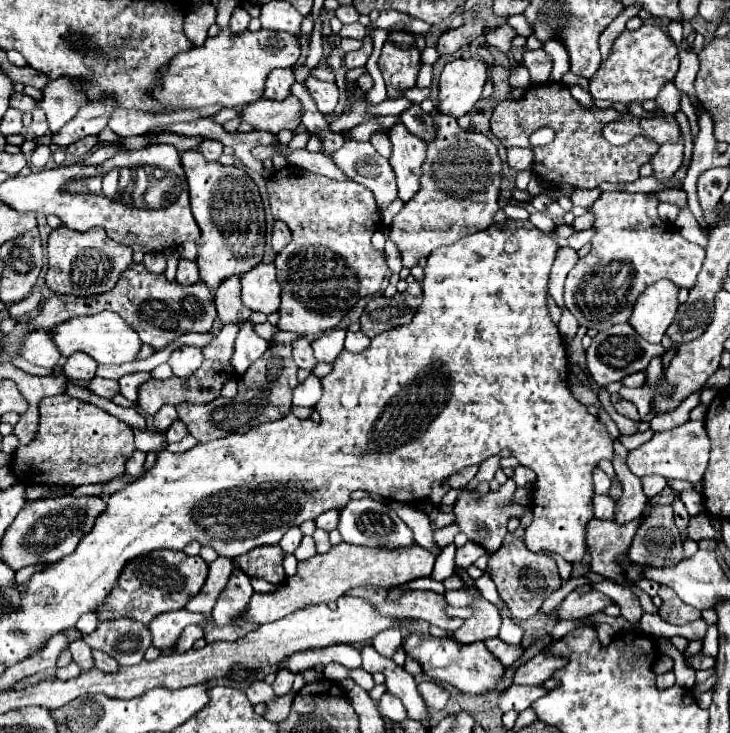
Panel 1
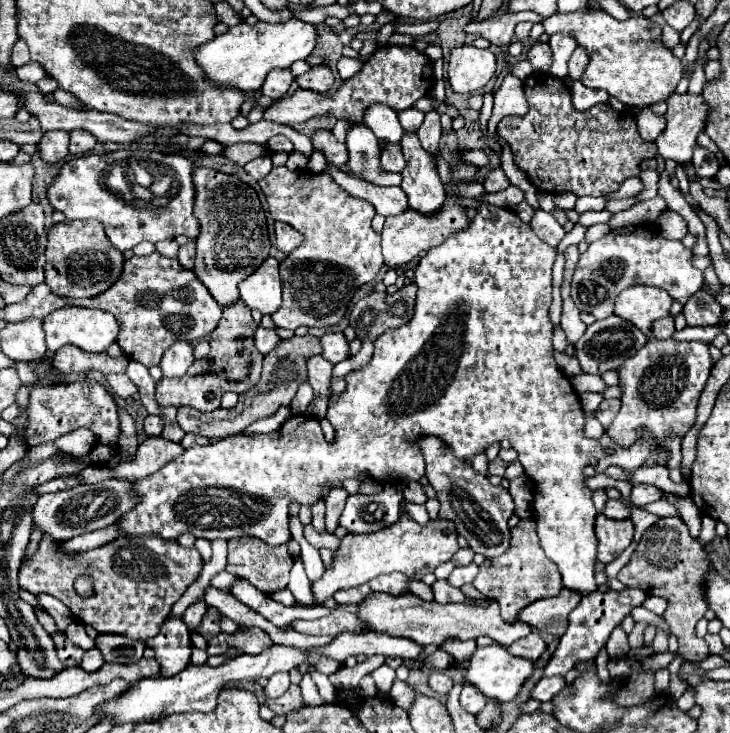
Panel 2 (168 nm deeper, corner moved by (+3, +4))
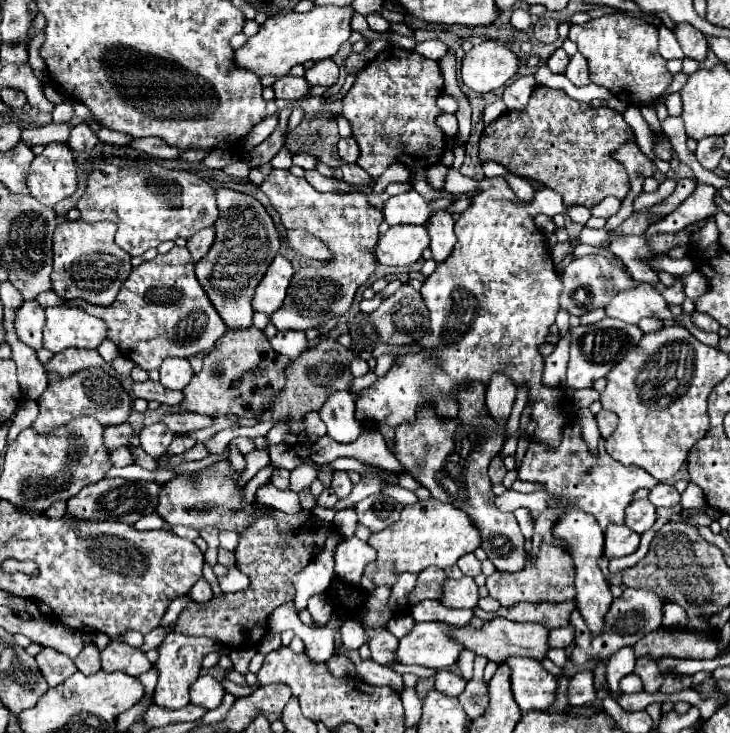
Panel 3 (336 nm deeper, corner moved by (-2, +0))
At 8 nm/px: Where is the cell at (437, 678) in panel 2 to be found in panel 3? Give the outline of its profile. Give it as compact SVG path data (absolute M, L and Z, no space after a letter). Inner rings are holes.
M437 670L435 688L447 696L459 696L465 688L465 680L455 670Z

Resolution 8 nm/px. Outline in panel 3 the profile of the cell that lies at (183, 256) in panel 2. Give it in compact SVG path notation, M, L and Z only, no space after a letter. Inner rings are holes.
M209 226L209 228L205 228L205 230L197 232L197 234L193 234L187 240L187 248L189 248L189 252L191 252L191 256L193 256L195 262L201 260L209 252L209 248L213 246L213 240L215 240L215 228L213 226Z

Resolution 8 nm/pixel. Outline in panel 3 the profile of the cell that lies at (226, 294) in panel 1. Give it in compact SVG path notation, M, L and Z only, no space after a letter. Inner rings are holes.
M255 326L245 328L243 332L225 332L215 348L203 356L203 370L195 374L191 384L183 390L185 404L181 404L181 408L211 418L221 414L257 418L273 406L275 396L283 390L289 364L291 360L277 354L267 336Z

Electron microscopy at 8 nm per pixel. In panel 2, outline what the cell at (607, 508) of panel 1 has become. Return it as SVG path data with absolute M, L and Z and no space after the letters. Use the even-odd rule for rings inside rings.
M608 500L608 502L604 504L604 516L614 518L614 520L624 520L624 518L630 518L630 512L628 512L628 508L626 508L622 502L618 502L618 500Z

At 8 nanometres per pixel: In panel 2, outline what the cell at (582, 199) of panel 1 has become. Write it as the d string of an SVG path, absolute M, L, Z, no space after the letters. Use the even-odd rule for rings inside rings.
M638 176L636 178L628 178L616 192L606 194L604 200L610 202L610 200L620 200L620 198L632 198L632 196L636 196L636 192L640 192L640 188L642 188L642 184L640 184Z

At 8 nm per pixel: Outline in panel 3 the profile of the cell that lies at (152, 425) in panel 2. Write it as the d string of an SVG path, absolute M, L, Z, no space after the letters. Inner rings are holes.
M161 422L157 424L151 424L151 426L145 426L141 432L139 432L139 440L141 440L141 448L153 456L153 458L159 458L167 452L171 440L173 440L173 432L169 432L169 428L165 428Z

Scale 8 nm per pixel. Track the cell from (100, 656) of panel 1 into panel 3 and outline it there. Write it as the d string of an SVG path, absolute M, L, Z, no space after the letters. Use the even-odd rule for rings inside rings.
M87 644L81 654L75 658L75 666L83 674L93 674L101 670L101 660L99 660L99 650L95 644Z

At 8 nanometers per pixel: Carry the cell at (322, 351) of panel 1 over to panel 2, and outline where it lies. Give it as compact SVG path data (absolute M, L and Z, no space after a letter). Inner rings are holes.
M330 332L330 334L324 334L320 338L320 344L322 344L322 356L336 364L336 362L342 362L348 358L348 340L342 332Z

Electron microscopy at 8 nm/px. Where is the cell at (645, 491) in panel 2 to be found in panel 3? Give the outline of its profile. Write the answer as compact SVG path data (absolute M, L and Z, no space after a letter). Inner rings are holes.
M657 484L651 494L649 494L649 500L653 506L657 508L671 508L671 506L677 506L679 504L679 492L675 490L673 484Z

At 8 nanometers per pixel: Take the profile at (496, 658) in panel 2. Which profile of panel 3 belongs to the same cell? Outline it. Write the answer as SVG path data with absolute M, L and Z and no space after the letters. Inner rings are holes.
M513 658L505 660L509 668L513 668L513 694L523 712L535 708L535 710L549 710L555 702L555 690L557 690L557 678L549 674L539 660L525 660L525 658Z

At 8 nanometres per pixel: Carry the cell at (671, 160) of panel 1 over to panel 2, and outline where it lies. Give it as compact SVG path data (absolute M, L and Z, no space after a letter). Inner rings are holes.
M674 92L668 100L668 110L664 114L666 128L656 138L658 156L664 160L674 160L678 164L688 162L692 158L692 150L696 146L696 136L706 124L708 106L702 96L690 96Z

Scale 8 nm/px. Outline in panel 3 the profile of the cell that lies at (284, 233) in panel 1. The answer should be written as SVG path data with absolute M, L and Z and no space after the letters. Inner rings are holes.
M289 230L287 232L287 240L291 244L291 248L305 256L305 258L313 258L313 260L329 260L333 254L329 252L329 248L315 238L313 234L305 232L305 230Z

